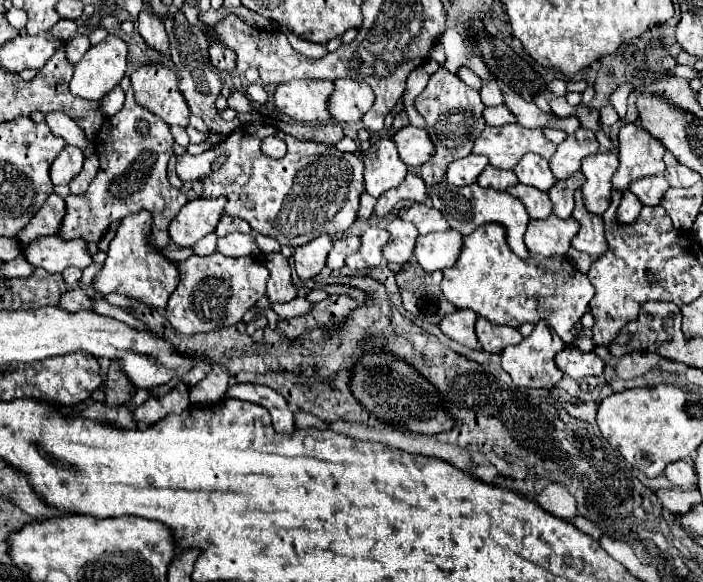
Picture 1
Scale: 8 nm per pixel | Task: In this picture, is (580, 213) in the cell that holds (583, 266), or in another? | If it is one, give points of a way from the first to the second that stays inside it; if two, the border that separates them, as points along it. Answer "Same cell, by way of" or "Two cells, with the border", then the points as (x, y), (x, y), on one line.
Two cells, with the border (572, 246), (575, 249), (577, 249), (577, 251), (587, 253), (587, 255), (590, 255), (594, 260)

